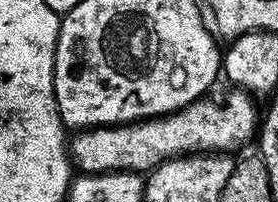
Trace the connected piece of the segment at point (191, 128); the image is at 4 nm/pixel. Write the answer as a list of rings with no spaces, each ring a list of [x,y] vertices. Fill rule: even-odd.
[[[231,90],[227,104],[218,104],[212,98],[200,98],[185,106],[180,112],[171,112],[167,116],[156,116],[150,120],[137,120],[134,124],[112,124],[101,128],[84,128],[76,131],[69,140],[69,155],[72,165],[80,173],[98,174],[100,172],[137,172],[150,173],[152,168],[164,160],[174,160],[177,156],[186,156],[200,152],[230,153],[230,148],[239,148],[247,139],[256,135],[261,124],[261,112],[255,109],[250,95],[242,90]]]

